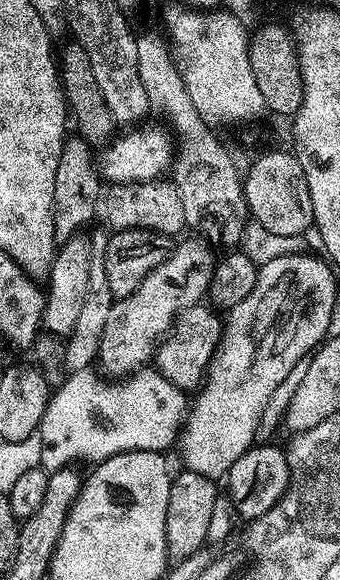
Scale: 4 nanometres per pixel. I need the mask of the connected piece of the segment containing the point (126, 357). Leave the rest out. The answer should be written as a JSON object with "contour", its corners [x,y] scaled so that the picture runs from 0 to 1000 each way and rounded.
{"contour":[[[391,509],[353,512],[321,536],[321,550],[309,550],[309,571],[291,593],[288,628],[318,636],[326,647],[376,647],[424,634],[447,621],[462,590],[506,566],[509,555],[538,538],[521,526],[521,512],[491,512],[479,519],[474,509]]]}

